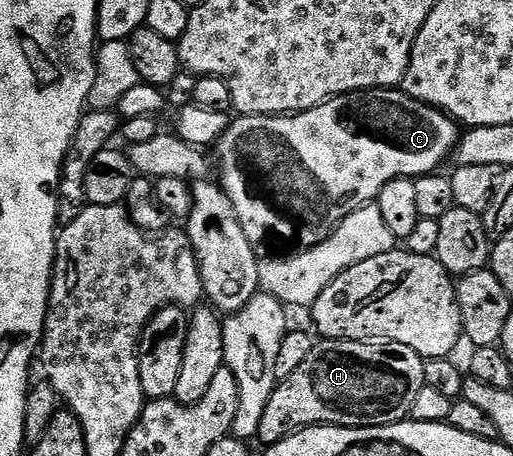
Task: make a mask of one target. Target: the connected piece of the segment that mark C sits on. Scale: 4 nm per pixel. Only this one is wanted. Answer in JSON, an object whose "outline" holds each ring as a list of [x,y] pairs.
{"outline":[[[373,88],[370,92],[349,92],[346,96],[336,96],[311,110],[295,112],[288,116],[242,116],[230,119],[229,129],[225,131],[215,145],[217,160],[221,163],[219,183],[222,191],[231,202],[235,214],[239,218],[239,226],[243,226],[243,234],[258,253],[269,258],[288,258],[298,252],[306,252],[308,248],[319,246],[337,226],[355,210],[366,208],[374,203],[377,195],[387,186],[387,182],[397,180],[401,176],[416,178],[427,176],[438,171],[437,168],[445,159],[454,155],[455,149],[463,135],[456,120],[446,112],[440,112],[435,106],[425,104],[421,100],[411,98],[403,90],[397,88]]]}

